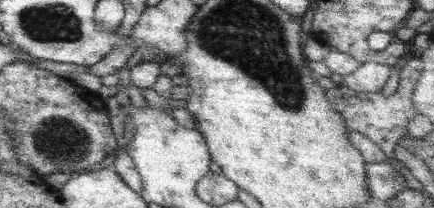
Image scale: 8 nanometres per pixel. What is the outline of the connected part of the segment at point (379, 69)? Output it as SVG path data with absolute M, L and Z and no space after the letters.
M375 61L362 62L359 68L350 75L344 76L346 88L355 92L376 93L388 81L392 65L376 63Z

